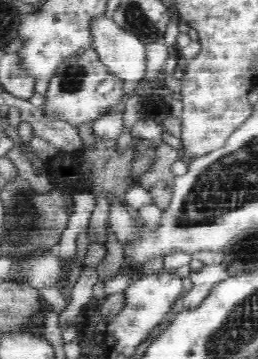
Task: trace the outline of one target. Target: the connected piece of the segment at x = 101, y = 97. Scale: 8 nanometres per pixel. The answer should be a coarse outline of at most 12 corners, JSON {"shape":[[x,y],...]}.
{"shape":[[91,45],[63,58],[46,115],[74,126],[119,99],[125,82]]}

